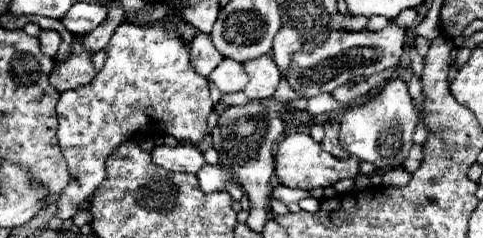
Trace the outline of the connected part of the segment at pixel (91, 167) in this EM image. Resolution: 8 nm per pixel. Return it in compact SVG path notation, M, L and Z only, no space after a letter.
M123 22L117 26L115 34L111 36L105 52L107 52L105 66L93 78L93 82L77 90L63 92L57 102L57 118L59 118L57 138L71 174L71 180L57 202L57 216L61 220L71 220L79 212L79 204L89 194L93 194L95 188L103 182L105 160L107 156L111 156L111 150L115 150L115 146L123 144L125 140L143 138L151 132L151 128L153 128L153 136L175 136L177 140L199 144L205 138L207 118L213 112L207 78L199 76L191 68L189 44L183 40L175 24L167 24L167 26L155 24L145 28L145 26L135 26L131 22Z

